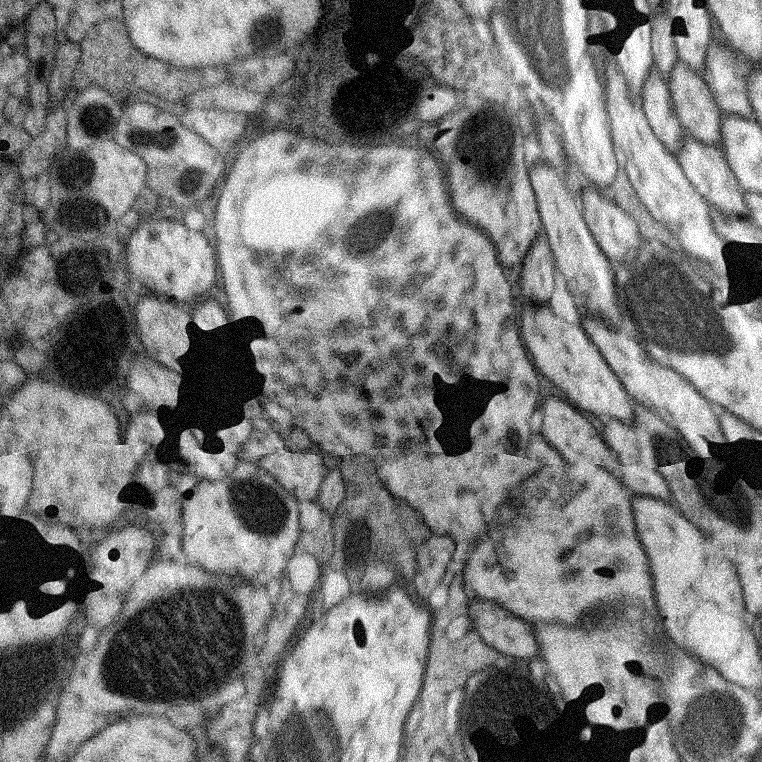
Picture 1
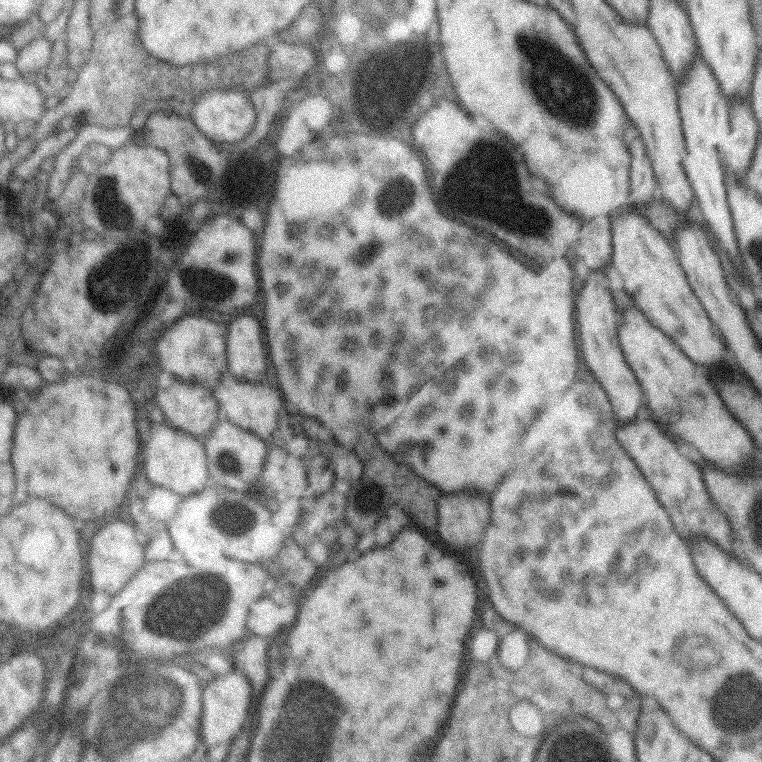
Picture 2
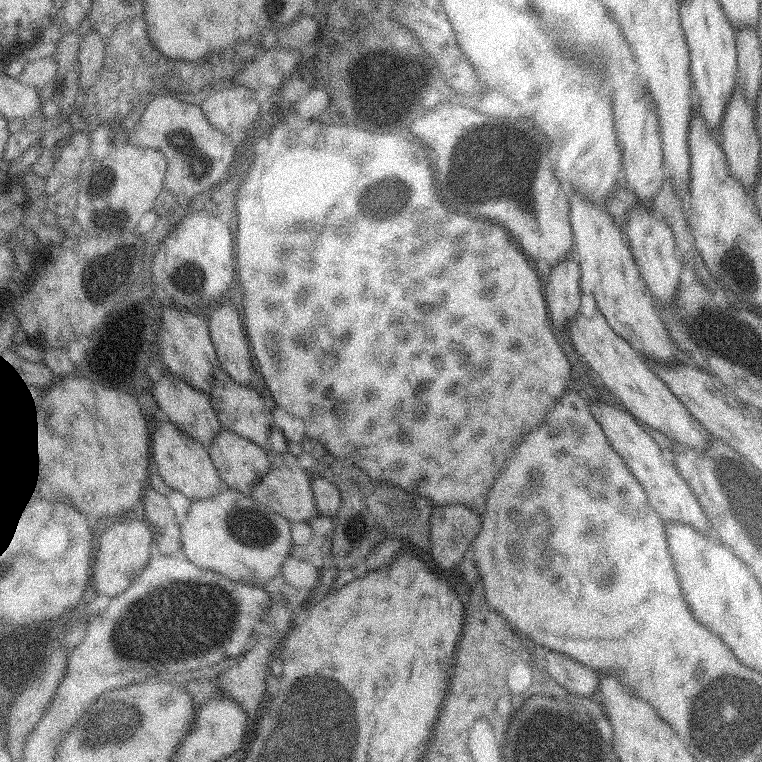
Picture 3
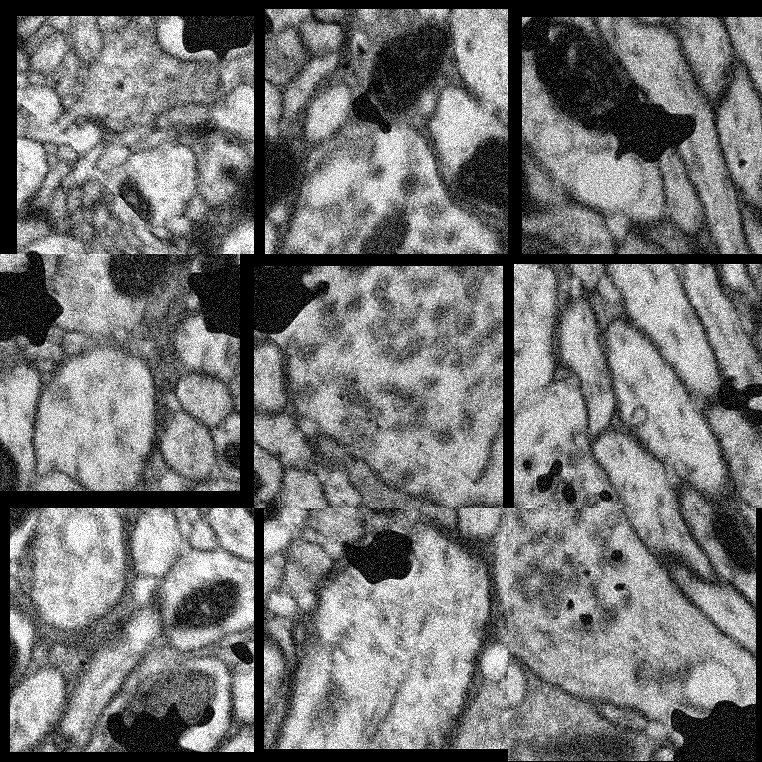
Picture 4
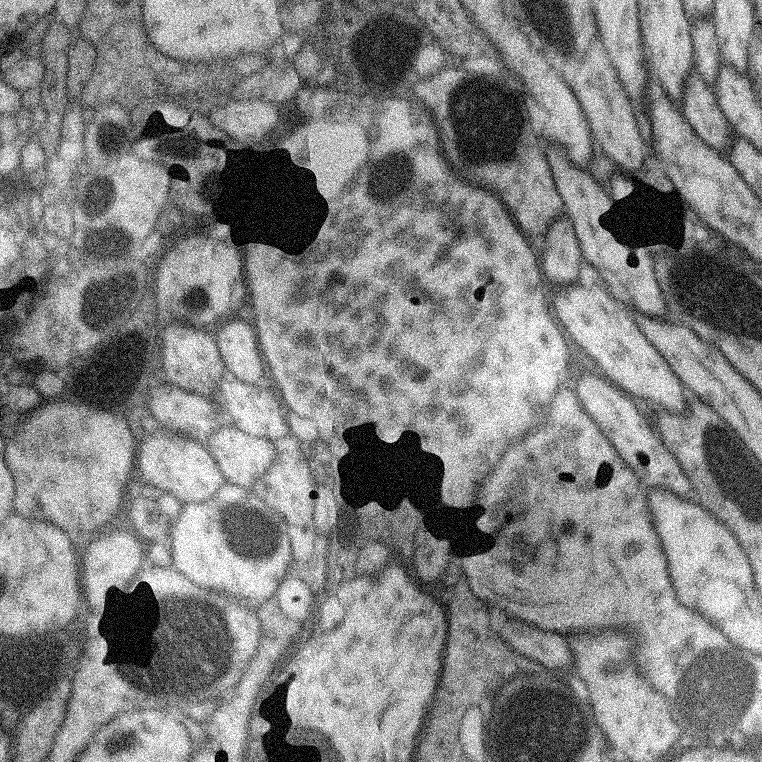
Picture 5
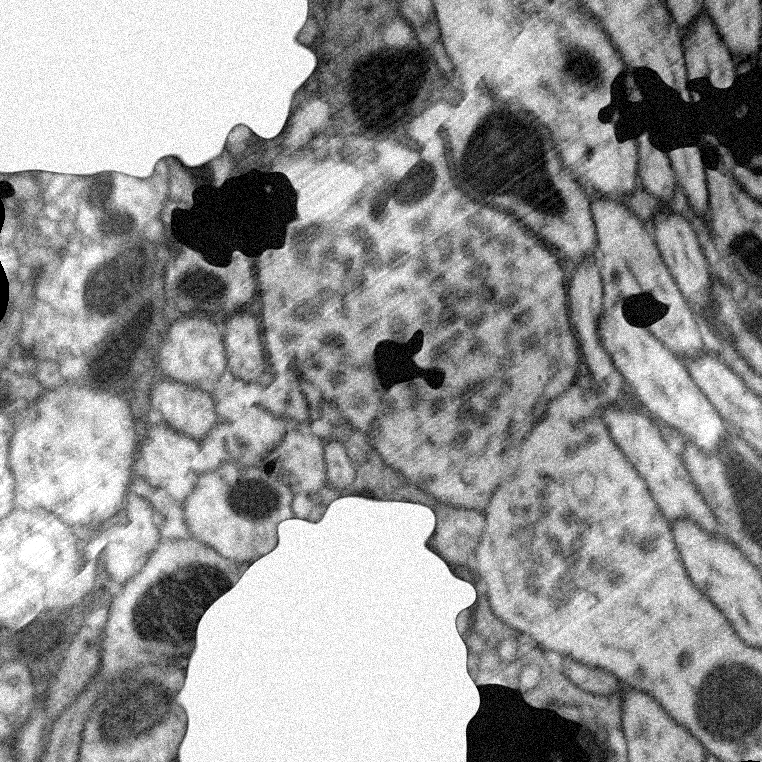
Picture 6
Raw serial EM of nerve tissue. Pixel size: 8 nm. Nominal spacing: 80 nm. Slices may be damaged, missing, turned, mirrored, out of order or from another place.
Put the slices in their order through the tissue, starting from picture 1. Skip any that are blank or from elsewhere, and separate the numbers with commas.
1, 5, 3, 6, 2, 4

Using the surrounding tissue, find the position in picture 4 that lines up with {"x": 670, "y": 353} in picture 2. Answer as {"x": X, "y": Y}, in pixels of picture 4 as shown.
{"x": 642, "y": 355}

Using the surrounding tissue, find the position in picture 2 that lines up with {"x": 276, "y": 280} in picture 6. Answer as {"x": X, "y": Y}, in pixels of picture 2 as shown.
{"x": 272, "y": 278}

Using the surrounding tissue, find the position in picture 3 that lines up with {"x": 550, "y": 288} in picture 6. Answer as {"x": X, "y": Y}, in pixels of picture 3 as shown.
{"x": 537, "y": 294}

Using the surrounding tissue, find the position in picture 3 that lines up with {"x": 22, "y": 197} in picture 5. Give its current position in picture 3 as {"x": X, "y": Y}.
{"x": 22, "y": 185}

